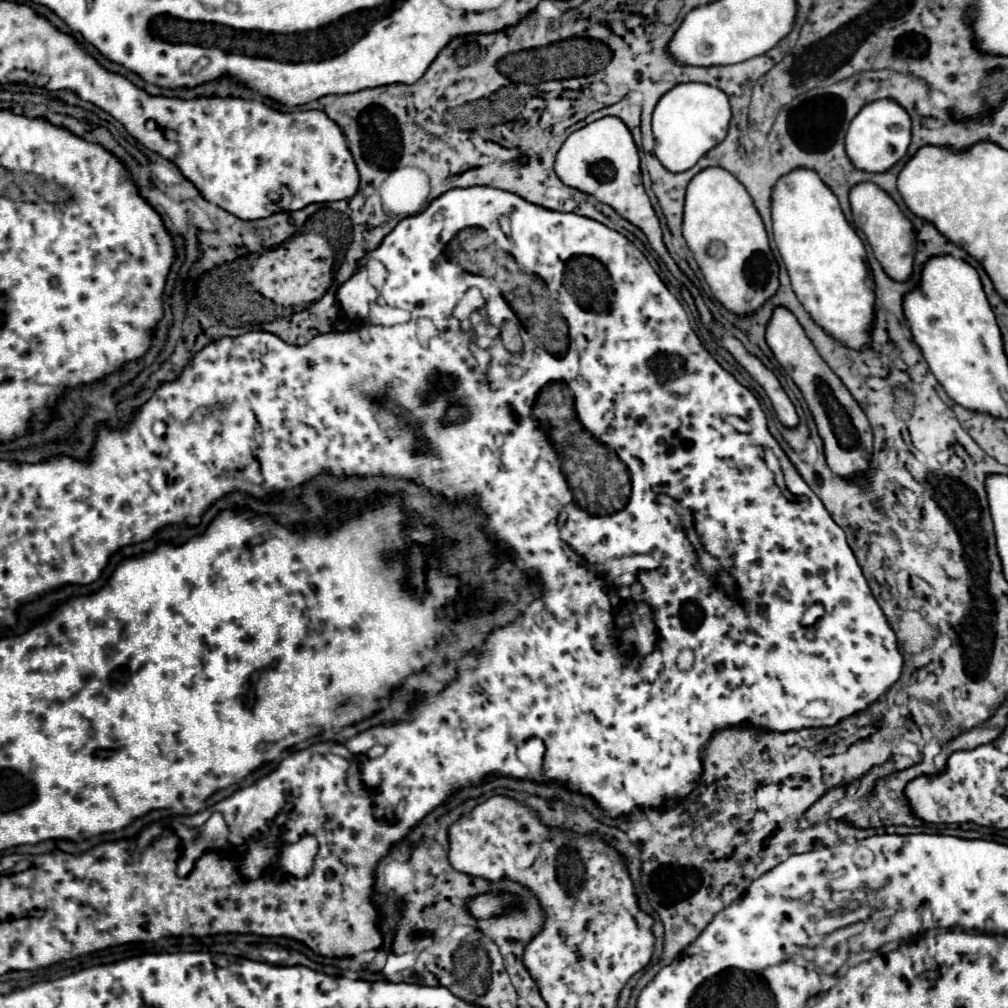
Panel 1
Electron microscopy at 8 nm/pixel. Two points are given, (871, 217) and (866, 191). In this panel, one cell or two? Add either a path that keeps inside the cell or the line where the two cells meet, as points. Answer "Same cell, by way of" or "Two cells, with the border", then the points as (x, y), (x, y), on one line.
Same cell, by way of (870, 204)

